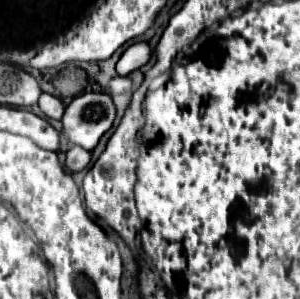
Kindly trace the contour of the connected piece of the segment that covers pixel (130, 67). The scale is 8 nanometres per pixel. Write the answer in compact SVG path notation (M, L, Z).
M148 42L130 44L130 46L124 50L124 54L120 56L120 60L118 60L118 64L116 64L116 72L118 72L120 76L128 76L130 72L134 72L134 70L142 68L144 64L148 64L150 56L152 56L152 50L150 50Z

